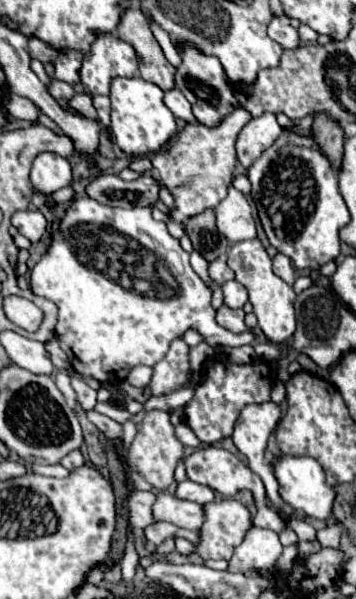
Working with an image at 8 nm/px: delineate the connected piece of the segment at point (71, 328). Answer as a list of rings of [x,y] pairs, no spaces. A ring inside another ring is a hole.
[[[91,198],[73,200],[61,220],[61,232],[55,236],[53,244],[31,272],[31,288],[37,296],[43,296],[57,304],[59,318],[55,334],[73,370],[99,382],[115,382],[115,378],[123,382],[131,368],[139,364],[157,364],[167,354],[171,340],[183,336],[187,328],[197,328],[205,336],[205,342],[211,346],[243,346],[253,344],[257,338],[251,330],[233,334],[215,322],[211,290],[195,274],[189,264],[189,254],[181,248],[179,240],[169,234],[165,222],[153,220],[151,208],[135,206],[125,210],[103,206]],[[75,224],[111,226],[121,234],[135,238],[137,242],[141,242],[141,236],[149,236],[143,246],[155,250],[157,258],[163,258],[163,262],[167,262],[167,268],[171,270],[181,288],[177,298],[145,298],[145,294],[137,293],[133,289],[126,290],[119,286],[119,282],[111,282],[105,274],[99,274],[99,270],[83,266],[75,258],[71,244],[65,240],[67,230]]]

